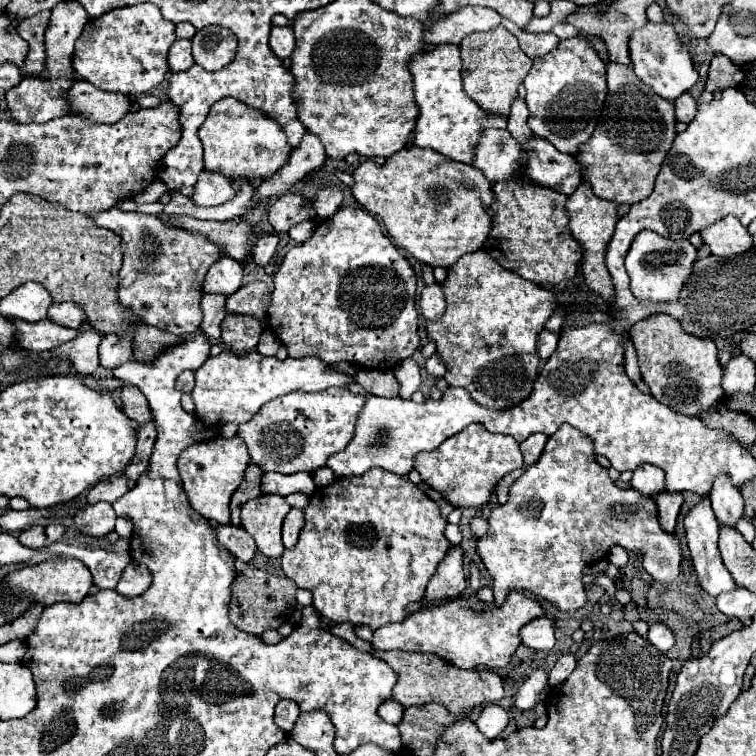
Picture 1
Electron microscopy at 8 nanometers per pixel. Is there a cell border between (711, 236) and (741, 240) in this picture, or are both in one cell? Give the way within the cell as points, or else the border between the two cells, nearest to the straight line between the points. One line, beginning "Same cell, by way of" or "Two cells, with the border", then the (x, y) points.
Same cell, by way of (726, 240)

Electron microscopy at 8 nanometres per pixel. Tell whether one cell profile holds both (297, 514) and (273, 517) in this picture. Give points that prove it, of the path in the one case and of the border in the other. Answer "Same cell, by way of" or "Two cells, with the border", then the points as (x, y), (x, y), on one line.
Two cells, with the border (286, 548), (282, 542), (282, 524), (285, 520), (285, 517), (287, 516), (287, 513), (289, 513), (289, 511), (292, 508)

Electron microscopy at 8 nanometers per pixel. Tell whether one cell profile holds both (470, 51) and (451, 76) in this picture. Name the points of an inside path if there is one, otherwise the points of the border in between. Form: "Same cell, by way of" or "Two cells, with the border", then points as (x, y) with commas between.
Two cells, with the border (459, 46), (462, 59), (462, 82), (465, 93), (471, 99), (474, 99), (482, 107), (482, 110), (489, 113), (502, 113), (508, 116)

